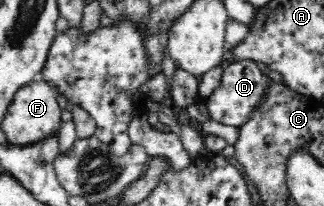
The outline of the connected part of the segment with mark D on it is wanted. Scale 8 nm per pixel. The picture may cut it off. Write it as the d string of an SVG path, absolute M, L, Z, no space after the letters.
M235 61L224 68L221 83L208 99L204 99L204 104L208 107L212 120L239 127L250 118L250 114L258 108L260 102L266 101L266 92L272 86L272 82L273 80L258 68L256 62L241 61L238 63Z

